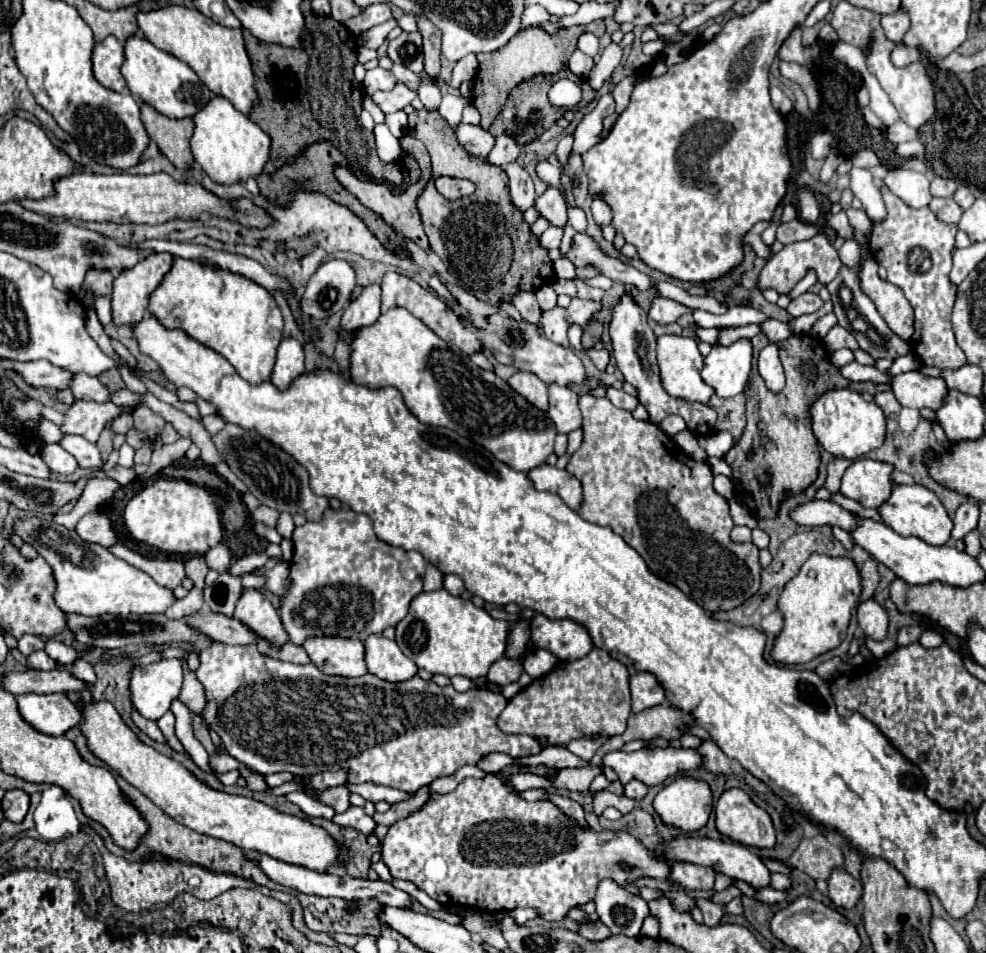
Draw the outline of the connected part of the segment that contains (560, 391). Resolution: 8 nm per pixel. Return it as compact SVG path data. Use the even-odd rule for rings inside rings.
M550 385L550 409L548 415L556 425L558 433L572 433L574 429L582 427L582 415L578 409L578 395L570 387Z

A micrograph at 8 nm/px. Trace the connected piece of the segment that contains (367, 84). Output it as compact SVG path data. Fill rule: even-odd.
M372 69L366 73L366 79L364 79L364 89L366 93L374 93L374 91L390 91L394 89L398 81L394 79L394 75L390 71L384 71L384 69Z

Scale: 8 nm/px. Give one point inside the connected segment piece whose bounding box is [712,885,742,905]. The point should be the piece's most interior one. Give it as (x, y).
(727, 895)

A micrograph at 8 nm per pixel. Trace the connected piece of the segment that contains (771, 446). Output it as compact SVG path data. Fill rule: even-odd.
M792 335L786 341L778 343L780 359L786 373L786 387L778 393L772 393L758 369L754 367L744 389L746 395L746 415L748 425L740 441L726 453L724 461L732 469L732 483L736 487L736 497L752 509L758 519L774 519L786 495L796 495L806 491L818 477L820 467L820 447L812 433L812 419L808 429L810 407L818 401L826 391L832 389L852 389L856 393L878 393L890 391L890 385L874 385L872 381L852 383L844 379L838 369L830 363L828 351L822 341L814 341L808 335ZM770 473L770 485L760 487L758 475Z

